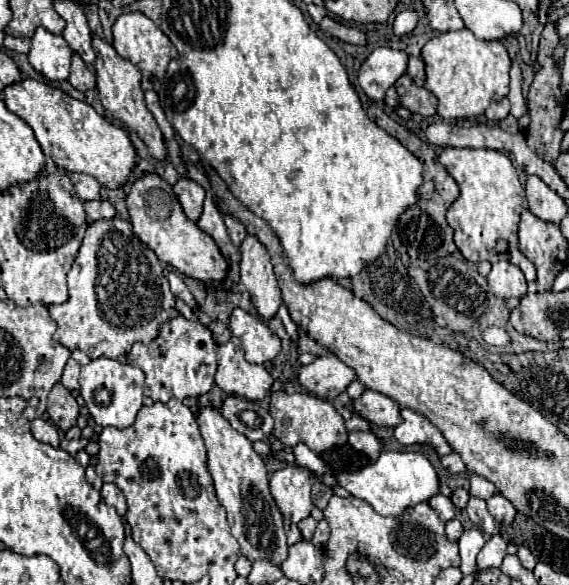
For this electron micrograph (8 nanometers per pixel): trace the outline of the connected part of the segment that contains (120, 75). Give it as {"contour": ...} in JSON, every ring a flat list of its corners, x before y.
{"contour":[[93,35,93,49,97,53,97,59,93,63,95,75,97,75,97,91,99,91,99,99,101,99,103,107,105,107,105,111,109,111,115,119,119,119,127,129,137,131,137,135,147,143,149,153,155,159,165,159,165,153,167,151,165,151,163,135,161,135,161,129,157,127,153,115,149,113,149,109,145,105,139,69,131,61,119,57,117,51,107,41,103,41,97,35]]}

